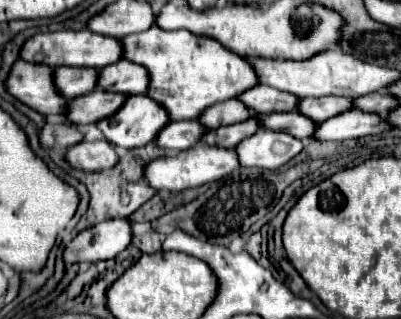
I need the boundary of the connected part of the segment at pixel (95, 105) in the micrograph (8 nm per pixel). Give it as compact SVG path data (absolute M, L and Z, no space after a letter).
M94 89L88 95L70 101L68 119L76 125L98 123L100 119L106 119L106 115L114 115L126 103L126 99L128 95Z

